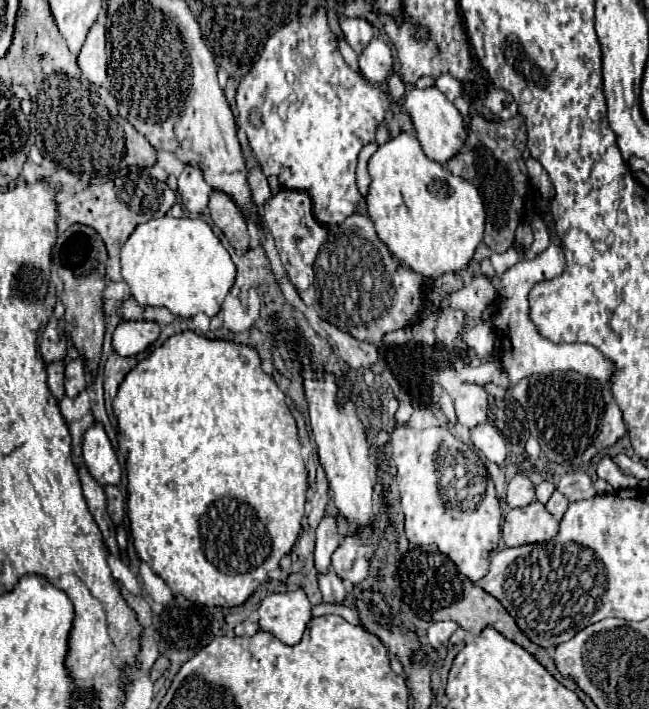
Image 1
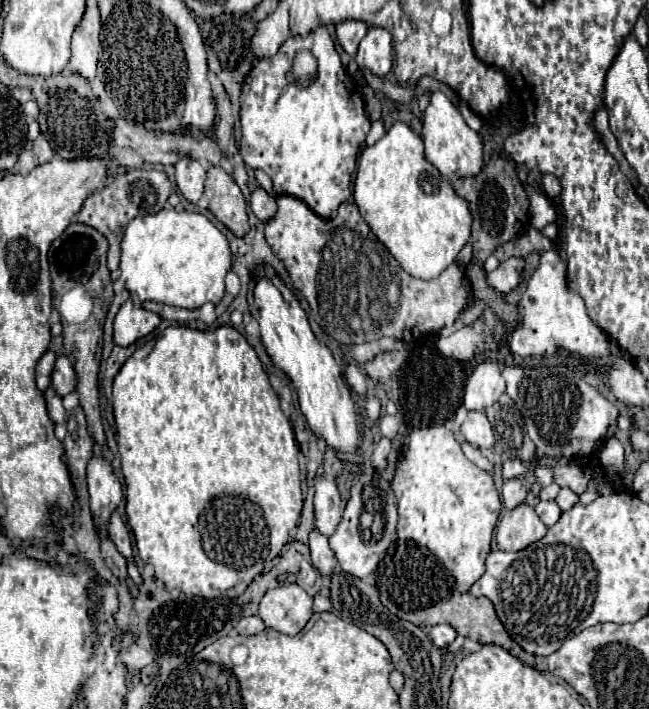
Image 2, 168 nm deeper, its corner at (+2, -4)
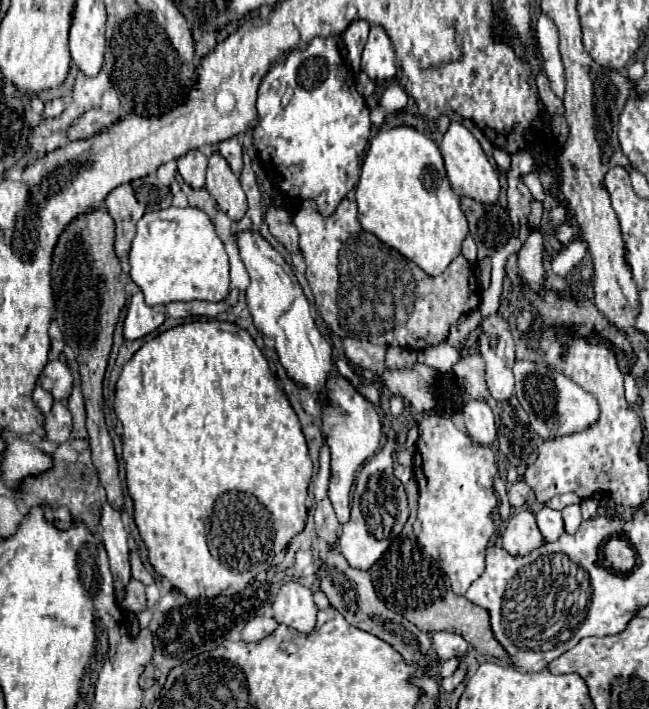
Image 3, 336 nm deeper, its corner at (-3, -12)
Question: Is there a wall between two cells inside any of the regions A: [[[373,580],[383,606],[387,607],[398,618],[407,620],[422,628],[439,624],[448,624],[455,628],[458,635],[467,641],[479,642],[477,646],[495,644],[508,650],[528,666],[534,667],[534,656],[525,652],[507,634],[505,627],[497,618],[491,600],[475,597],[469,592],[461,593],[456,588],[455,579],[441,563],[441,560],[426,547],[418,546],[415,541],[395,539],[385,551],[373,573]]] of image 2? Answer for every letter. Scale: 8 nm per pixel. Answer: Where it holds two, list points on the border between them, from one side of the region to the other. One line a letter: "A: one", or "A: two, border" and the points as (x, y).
A: one

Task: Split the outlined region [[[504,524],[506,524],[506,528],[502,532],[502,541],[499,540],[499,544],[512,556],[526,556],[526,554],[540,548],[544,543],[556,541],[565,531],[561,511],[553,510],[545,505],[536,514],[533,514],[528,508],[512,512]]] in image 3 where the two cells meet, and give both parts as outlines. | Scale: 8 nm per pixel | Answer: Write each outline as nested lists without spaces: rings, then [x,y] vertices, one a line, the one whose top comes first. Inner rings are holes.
[[[544,505],[535,514],[535,518],[538,523],[538,529],[542,532],[546,543],[556,541],[565,531],[564,519],[562,519],[562,513],[559,510],[553,510],[553,508],[548,508],[548,506]]]
[[[528,508],[512,512],[504,524],[501,545],[512,556],[526,556],[546,543],[542,532],[538,529],[535,514]]]

